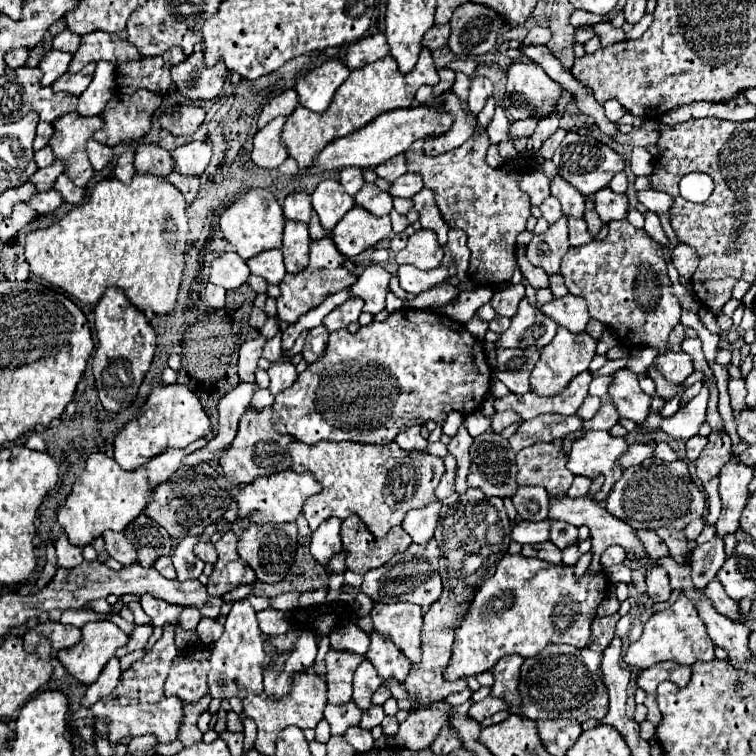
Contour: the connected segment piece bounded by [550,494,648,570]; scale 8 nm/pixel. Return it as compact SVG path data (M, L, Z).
M564 494L564 496L554 496L554 498L550 498L550 516L552 516L552 518L558 518L558 520L564 520L564 522L568 522L568 524L572 524L572 526L582 526L582 524L584 524L584 526L590 528L592 538L594 538L594 540L592 540L594 558L592 558L590 570L602 570L602 568L600 568L600 554L602 554L608 546L612 546L612 544L618 544L618 546L626 548L628 552L632 552L632 554L634 554L638 560L642 560L642 562L648 560L646 550L644 550L642 542L638 540L638 536L634 534L634 530L632 530L626 522L622 522L622 520L614 518L612 514L608 514L606 508L602 508L598 502L590 502L586 496L584 496L584 498L568 498L568 496Z

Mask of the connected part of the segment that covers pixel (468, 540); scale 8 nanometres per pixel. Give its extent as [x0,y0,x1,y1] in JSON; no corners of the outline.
[404,488,510,704]

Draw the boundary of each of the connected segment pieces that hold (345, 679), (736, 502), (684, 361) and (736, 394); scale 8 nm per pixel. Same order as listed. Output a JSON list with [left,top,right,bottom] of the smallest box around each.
[[326,648,364,704],[716,462,754,538],[654,352,692,384],[728,378,748,410]]

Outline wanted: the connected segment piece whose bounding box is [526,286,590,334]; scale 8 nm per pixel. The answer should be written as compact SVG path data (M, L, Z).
M526 288L526 298L530 300L530 304L538 310L542 310L548 318L552 318L558 326L568 328L570 332L582 332L586 330L586 322L590 320L586 302L580 296L564 296L564 298L554 298L548 304L538 304L536 296L534 296L534 288Z

